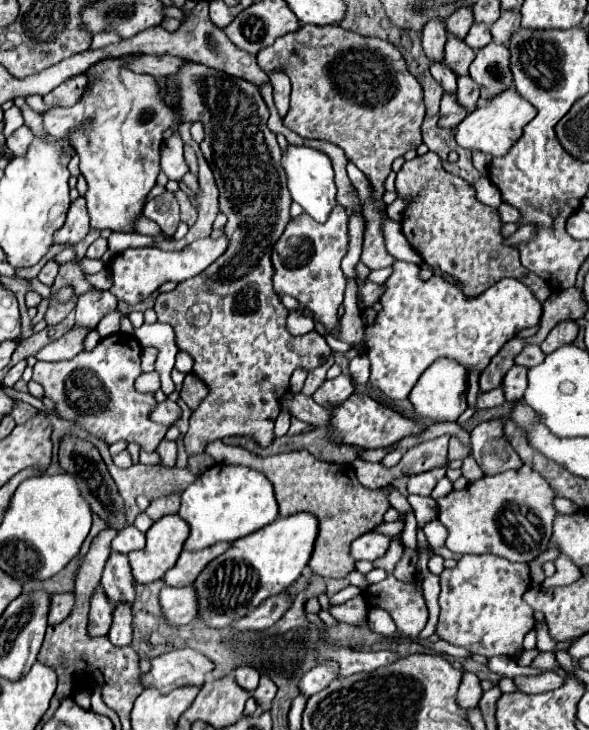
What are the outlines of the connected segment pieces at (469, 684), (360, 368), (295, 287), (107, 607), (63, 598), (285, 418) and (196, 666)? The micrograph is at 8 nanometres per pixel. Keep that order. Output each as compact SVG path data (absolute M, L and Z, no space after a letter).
M466 672L464 678L462 678L462 684L460 684L460 690L458 690L458 704L464 710L478 708L480 696L482 696L482 688L480 688L478 676L472 674L472 672Z
M358 354L356 358L352 358L348 366L352 374L358 374L358 384L368 382L368 368L370 368L370 360L364 360L364 354Z
M336 206L328 222L318 224L308 214L292 218L274 246L272 266L274 266L274 290L278 294L288 294L296 298L304 308L314 312L314 318L326 326L328 332L338 324L338 308L344 300L346 280L340 270L340 262L346 256L348 246L348 214L342 206Z
M98 588L98 592L92 596L92 602L90 602L88 636L92 638L106 636L110 630L110 624L112 624L112 604L104 596L102 588Z
M54 594L50 614L48 614L48 622L60 624L64 618L68 618L68 614L74 608L74 600L76 600L74 594Z
M280 412L275 420L274 435L275 438L282 437L287 434L290 427L291 416L288 412Z
M192 648L172 650L152 658L150 662L152 670L142 676L142 682L146 688L154 686L162 694L168 694L180 686L202 686L206 676L214 670L212 660Z

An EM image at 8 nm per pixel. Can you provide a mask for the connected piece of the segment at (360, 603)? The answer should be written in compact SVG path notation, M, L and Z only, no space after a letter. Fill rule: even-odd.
M358 594L356 598L352 598L340 606L330 608L330 614L338 622L346 622L352 626L362 626L366 622L366 612L368 612L368 604L364 600L364 594Z

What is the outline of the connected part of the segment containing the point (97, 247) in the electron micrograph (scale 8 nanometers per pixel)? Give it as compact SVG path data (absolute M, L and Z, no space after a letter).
M98 238L90 248L88 248L88 252L86 252L86 258L102 258L102 254L108 250L108 242L104 240L104 238Z

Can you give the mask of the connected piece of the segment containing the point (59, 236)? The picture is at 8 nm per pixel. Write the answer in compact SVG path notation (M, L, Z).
M80 196L70 204L66 224L56 232L56 242L58 244L76 244L80 242L90 230L90 218L86 210L86 200Z

